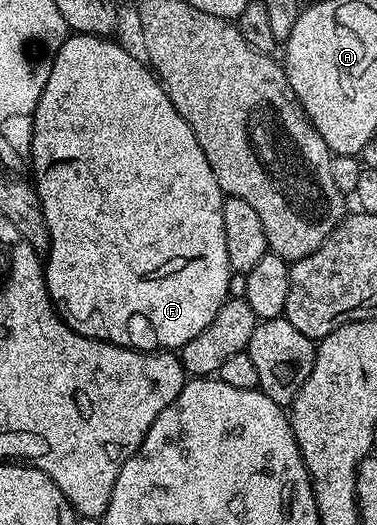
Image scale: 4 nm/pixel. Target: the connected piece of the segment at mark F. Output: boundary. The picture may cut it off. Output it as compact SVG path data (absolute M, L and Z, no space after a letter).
M71 32L60 51L56 51L52 71L48 71L48 83L44 83L44 91L40 91L40 103L36 103L29 122L28 161L30 165L34 164L32 184L38 190L38 198L44 207L50 236L50 248L44 257L46 290L62 322L80 335L123 345L126 349L178 351L184 343L188 343L188 339L200 335L200 331L216 319L216 311L220 311L222 304L228 300L228 279L232 270L228 263L228 247L224 247L224 194L216 183L216 175L212 175L212 167L208 167L208 159L204 159L204 151L192 127L184 123L154 70L141 56L138 57L133 57L110 37Z

